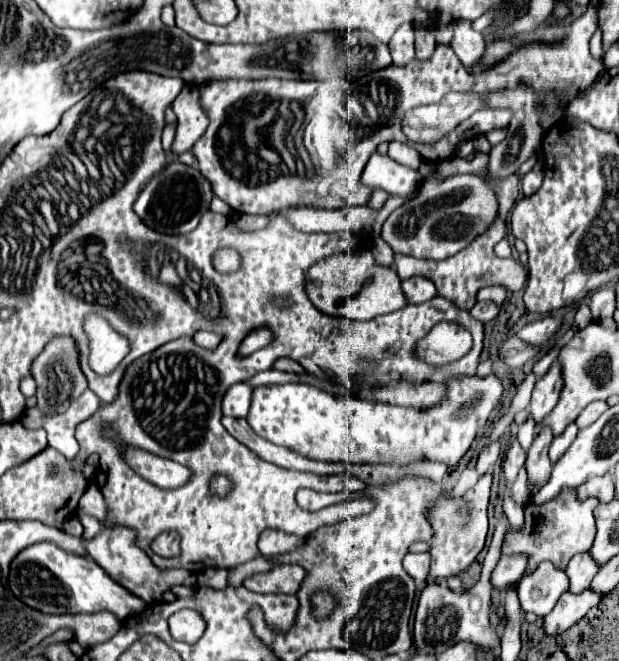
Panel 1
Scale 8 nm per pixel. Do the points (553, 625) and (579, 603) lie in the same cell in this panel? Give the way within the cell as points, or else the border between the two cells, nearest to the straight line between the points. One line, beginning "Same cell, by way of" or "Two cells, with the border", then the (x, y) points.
Same cell, by way of (553, 622)

